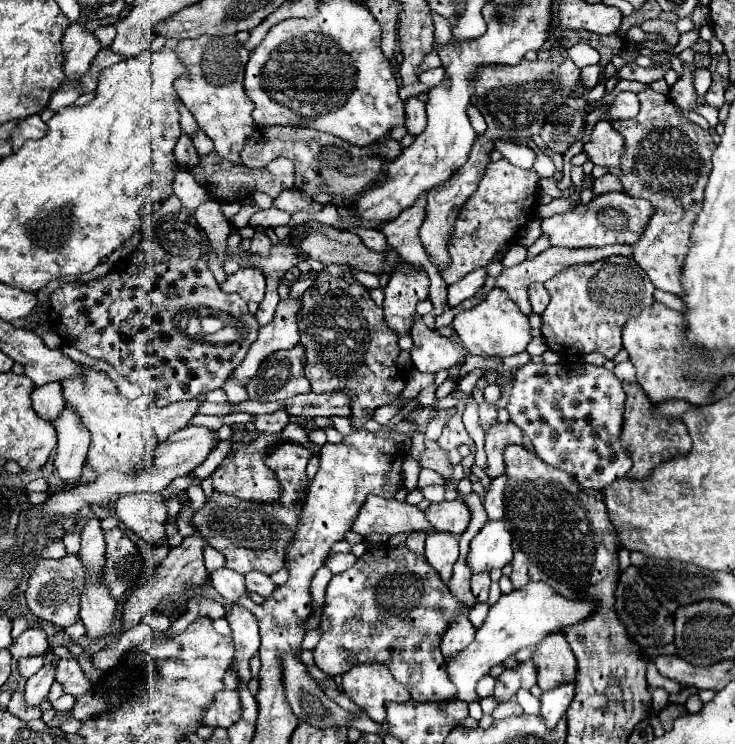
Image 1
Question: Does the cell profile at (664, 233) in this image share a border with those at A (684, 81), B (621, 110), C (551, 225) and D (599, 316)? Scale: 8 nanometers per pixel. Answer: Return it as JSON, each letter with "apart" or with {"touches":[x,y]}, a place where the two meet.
{"A":{"touches":[671,101]},"B":{"touches":[633,116]},"C":{"touches":[648,217]},"D":{"touches":[643,271]}}

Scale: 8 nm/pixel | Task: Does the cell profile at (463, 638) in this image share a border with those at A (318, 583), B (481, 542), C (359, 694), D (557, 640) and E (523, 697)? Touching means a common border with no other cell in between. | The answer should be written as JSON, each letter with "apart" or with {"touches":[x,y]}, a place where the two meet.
{"A":"apart","B":"apart","C":"apart","D":"apart","E":"apart"}

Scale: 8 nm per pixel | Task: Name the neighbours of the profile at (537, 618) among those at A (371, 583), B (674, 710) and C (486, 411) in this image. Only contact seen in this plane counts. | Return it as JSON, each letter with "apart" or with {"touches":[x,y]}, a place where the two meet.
{"A":{"touches":[449,679]},"B":"apart","C":"apart"}

